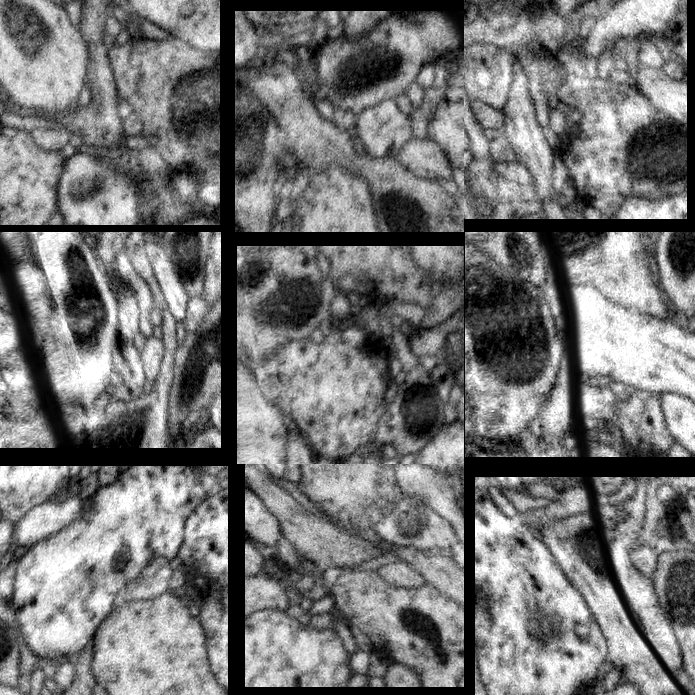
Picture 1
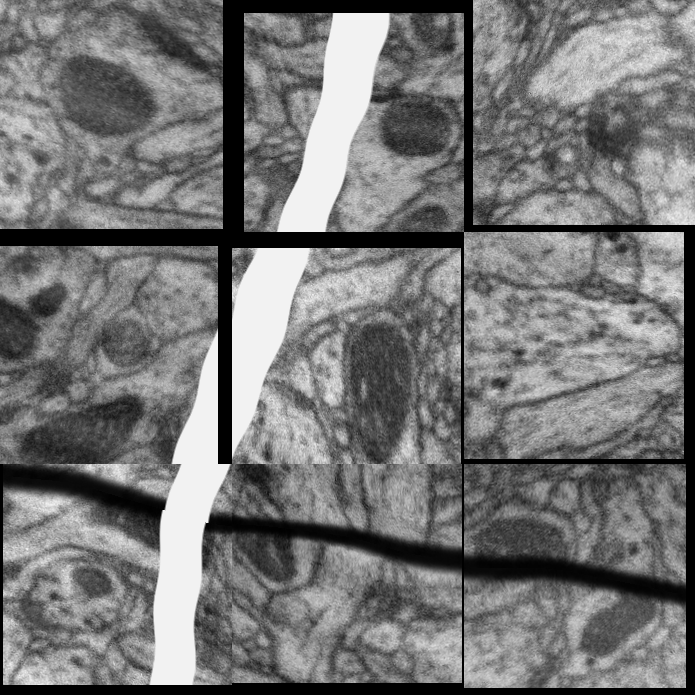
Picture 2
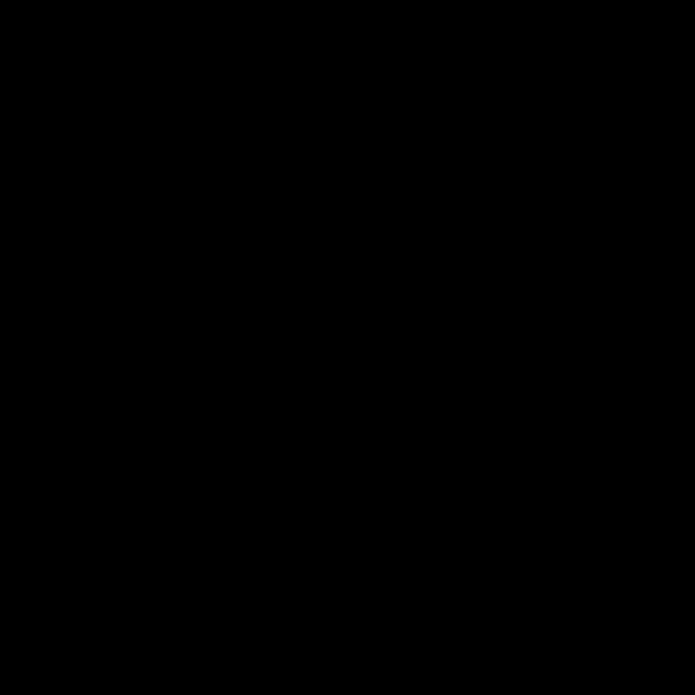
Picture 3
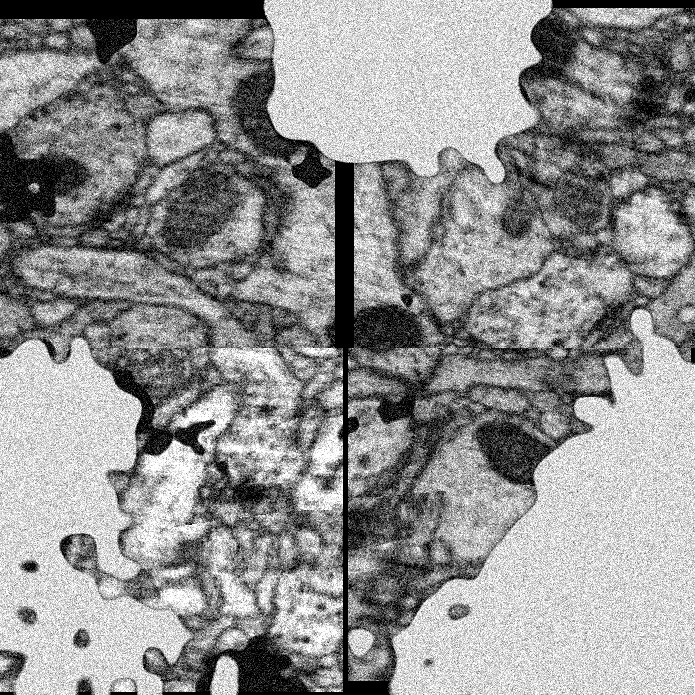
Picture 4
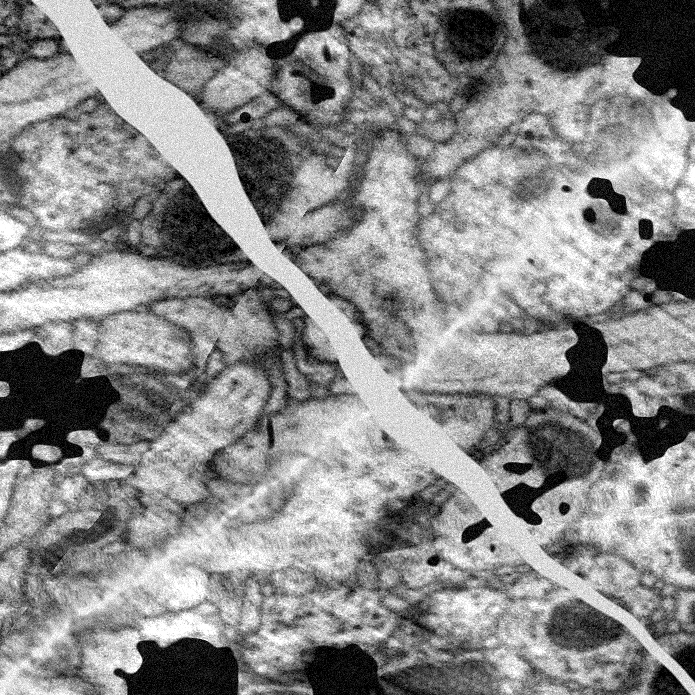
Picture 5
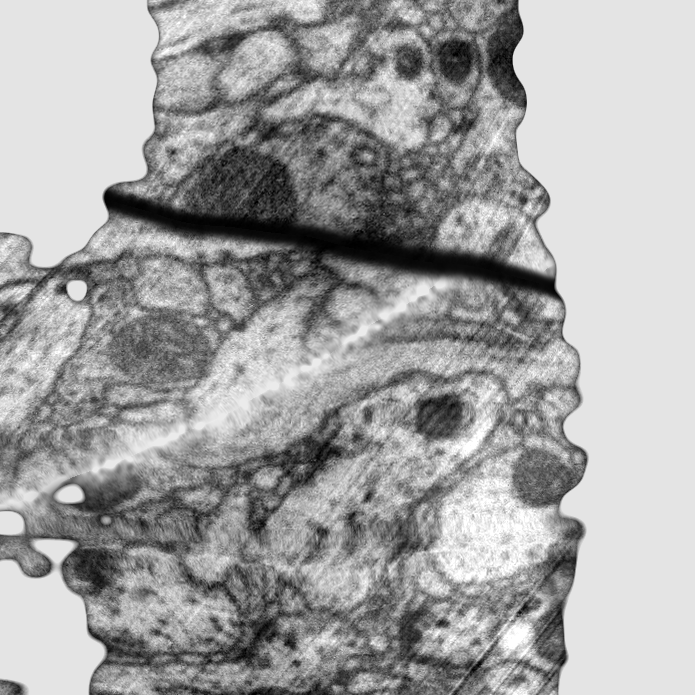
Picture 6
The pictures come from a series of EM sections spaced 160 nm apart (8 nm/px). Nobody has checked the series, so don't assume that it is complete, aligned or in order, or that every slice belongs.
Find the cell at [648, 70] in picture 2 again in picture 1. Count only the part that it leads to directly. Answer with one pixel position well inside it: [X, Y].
[40, 59]

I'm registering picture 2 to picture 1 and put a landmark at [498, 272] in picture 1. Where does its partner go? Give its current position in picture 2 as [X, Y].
[120, 444]

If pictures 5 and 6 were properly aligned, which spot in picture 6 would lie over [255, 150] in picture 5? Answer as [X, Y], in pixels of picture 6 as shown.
[239, 180]

